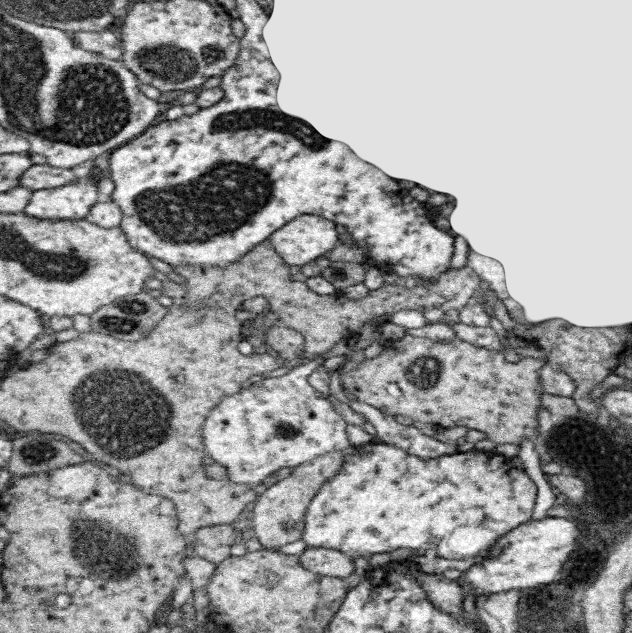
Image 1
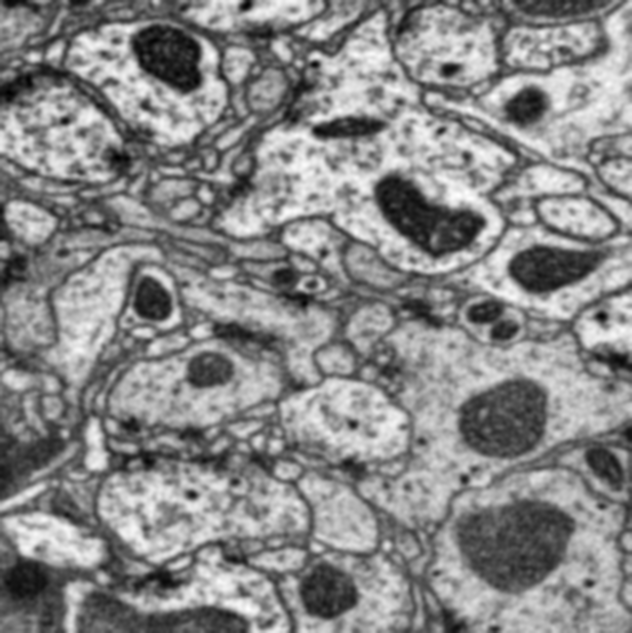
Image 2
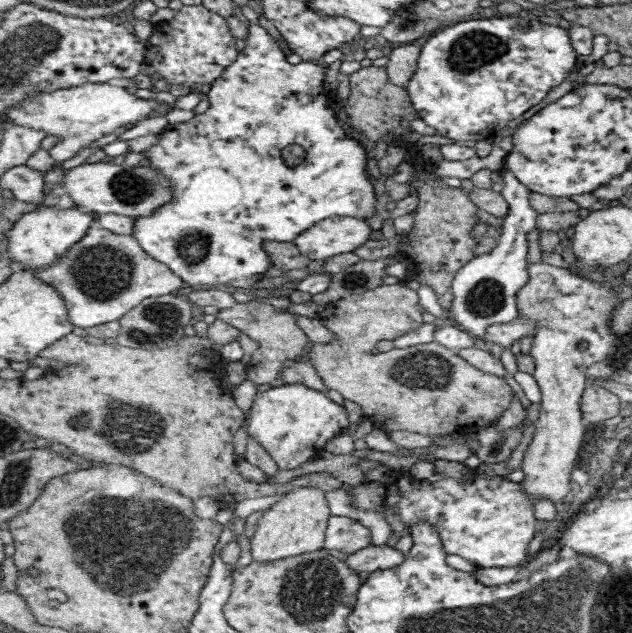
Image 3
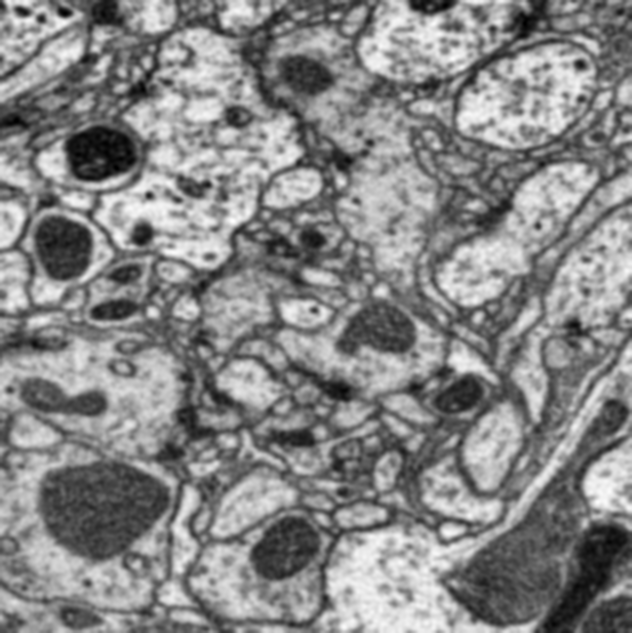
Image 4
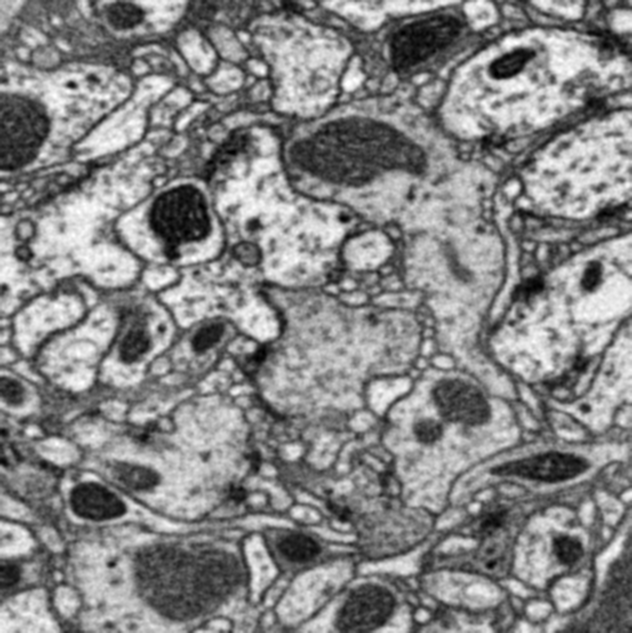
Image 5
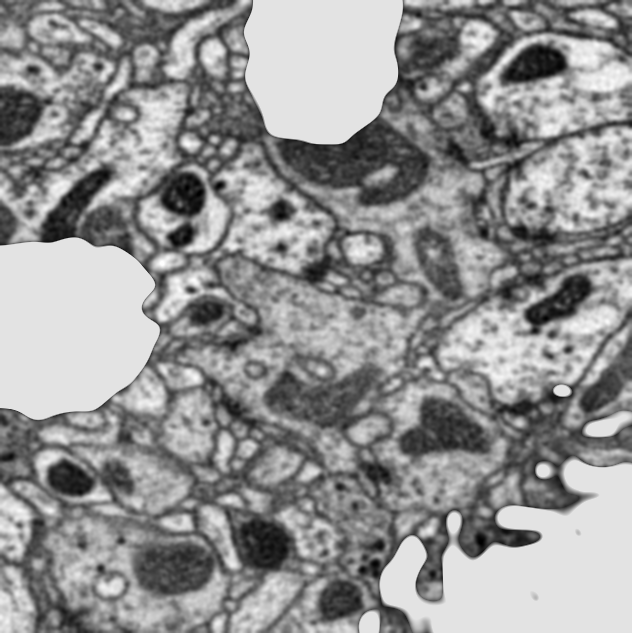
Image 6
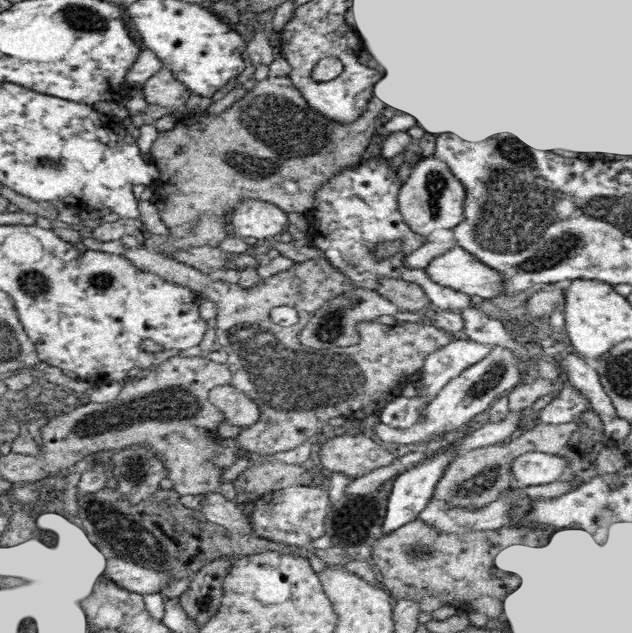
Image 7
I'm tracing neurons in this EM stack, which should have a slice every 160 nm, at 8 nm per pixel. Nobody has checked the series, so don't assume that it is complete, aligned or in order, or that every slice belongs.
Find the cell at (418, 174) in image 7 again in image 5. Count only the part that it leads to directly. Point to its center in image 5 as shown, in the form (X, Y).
(178, 225)

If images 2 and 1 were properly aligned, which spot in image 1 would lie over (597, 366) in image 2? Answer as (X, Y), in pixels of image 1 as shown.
(34, 366)

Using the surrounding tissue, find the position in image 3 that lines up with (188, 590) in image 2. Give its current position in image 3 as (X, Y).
(443, 590)

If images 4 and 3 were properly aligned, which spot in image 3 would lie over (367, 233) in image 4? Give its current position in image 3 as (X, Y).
(419, 278)

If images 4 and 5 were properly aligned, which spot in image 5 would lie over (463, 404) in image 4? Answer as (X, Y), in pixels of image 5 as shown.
(531, 469)

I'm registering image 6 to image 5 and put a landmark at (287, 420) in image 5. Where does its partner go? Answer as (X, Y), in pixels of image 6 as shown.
(265, 411)

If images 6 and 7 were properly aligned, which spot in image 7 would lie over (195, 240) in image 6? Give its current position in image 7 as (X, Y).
(432, 220)

